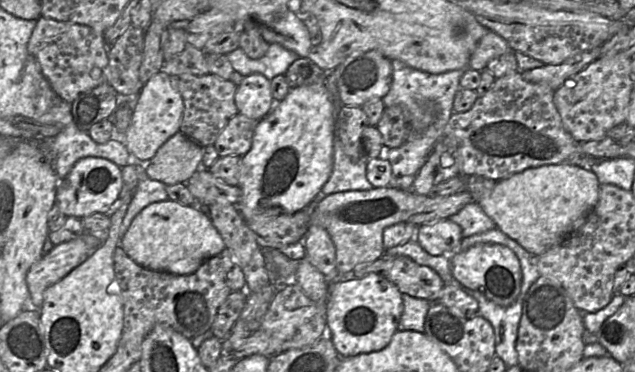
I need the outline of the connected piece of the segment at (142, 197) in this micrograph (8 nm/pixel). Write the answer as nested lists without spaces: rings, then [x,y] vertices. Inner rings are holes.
[[[145,169],[142,173],[139,173],[134,195],[120,226],[120,240],[140,211],[152,203],[168,200],[165,187],[165,184],[148,178]]]

